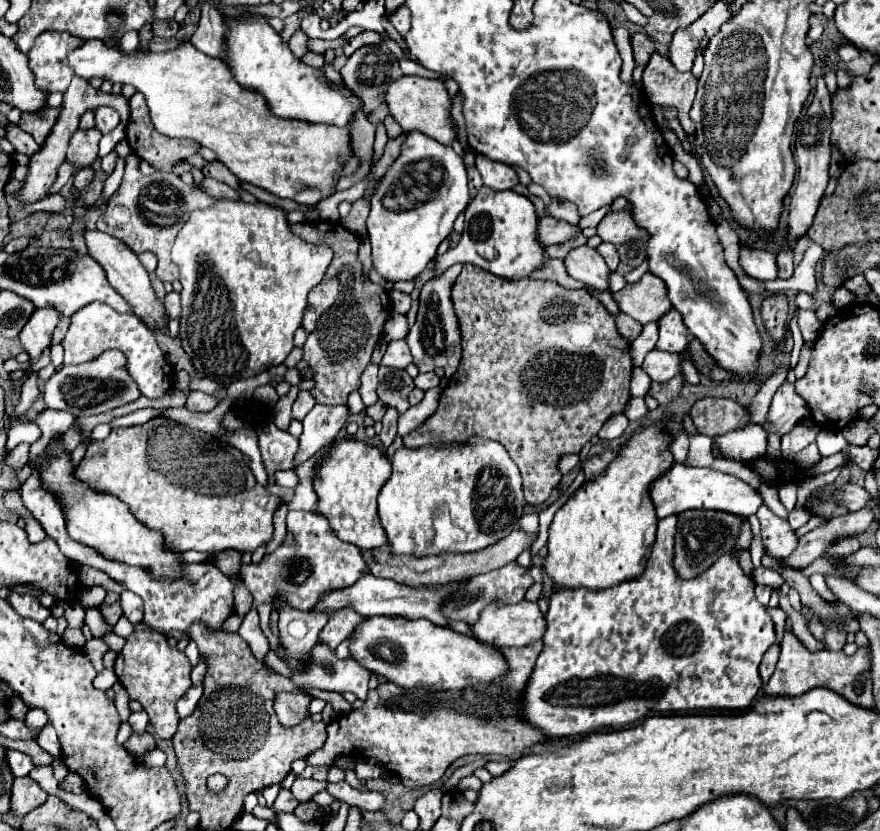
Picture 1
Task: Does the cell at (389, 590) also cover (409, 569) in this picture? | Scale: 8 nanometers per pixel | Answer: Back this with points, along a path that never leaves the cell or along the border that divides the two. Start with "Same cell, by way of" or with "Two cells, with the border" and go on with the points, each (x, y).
Two cells, with the border (367, 571), (371, 572), (375, 577), (392, 579), (395, 583), (414, 588), (445, 586), (451, 583), (464, 582)

